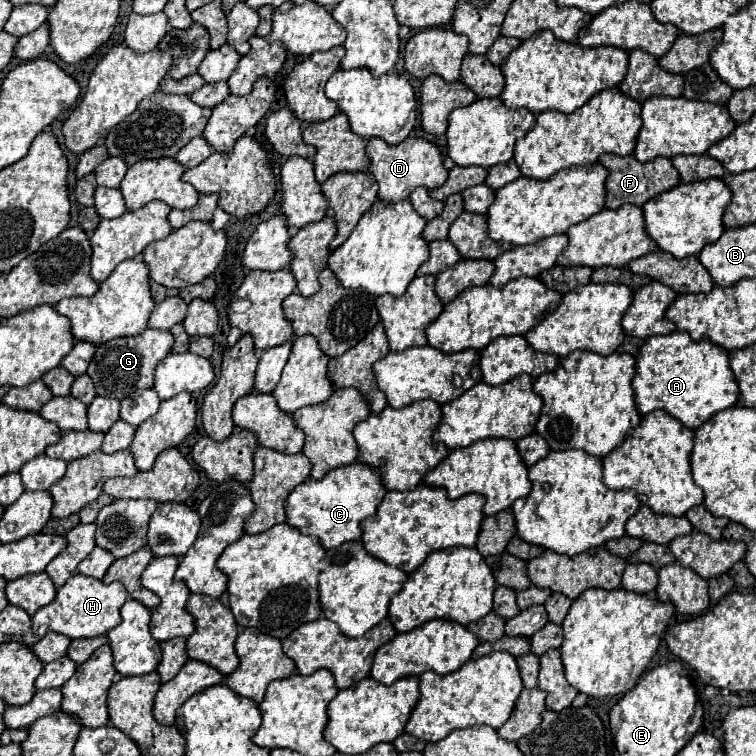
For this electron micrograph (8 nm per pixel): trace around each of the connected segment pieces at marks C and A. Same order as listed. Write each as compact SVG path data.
M353 462L327 472L321 480L305 480L285 500L287 524L301 534L319 538L323 548L335 548L343 542L361 540L361 520L375 516L379 500L383 500L387 488L379 480L379 472L365 464Z
M683 332L651 336L637 354L637 374L633 378L635 406L641 416L653 410L665 410L695 430L707 422L711 414L737 406L739 386L729 368L729 354L709 340L693 342Z

